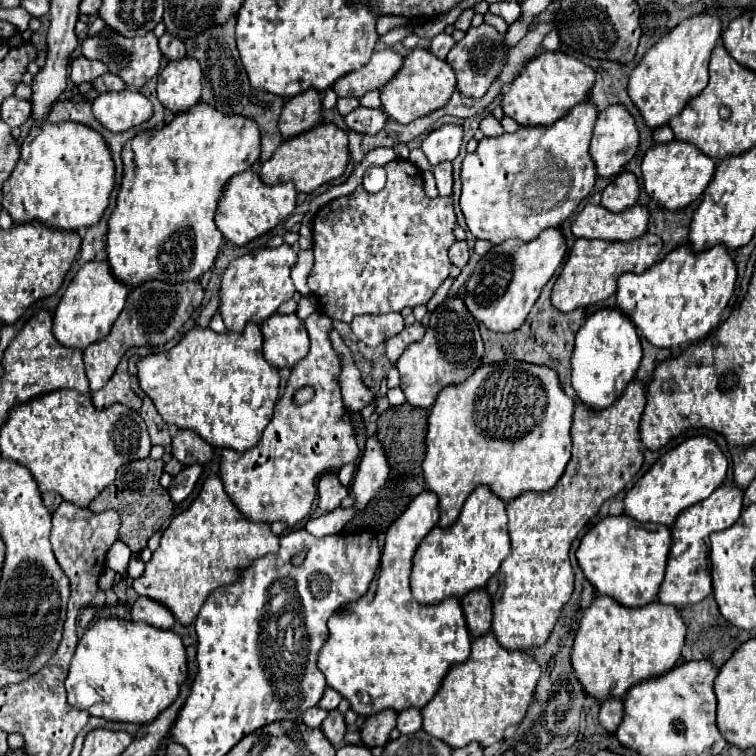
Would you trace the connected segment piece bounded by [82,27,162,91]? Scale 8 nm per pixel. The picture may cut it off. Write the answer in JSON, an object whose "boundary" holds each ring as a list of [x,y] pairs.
{"boundary":[[[104,27],[98,35],[86,37],[82,41],[82,55],[88,57],[88,59],[102,61],[108,67],[110,73],[118,75],[126,83],[128,89],[136,89],[136,91],[160,71],[160,63],[162,63],[162,55],[160,55],[160,49],[158,49],[158,37],[152,31],[144,37],[128,39],[128,37],[120,35],[118,31]]]}

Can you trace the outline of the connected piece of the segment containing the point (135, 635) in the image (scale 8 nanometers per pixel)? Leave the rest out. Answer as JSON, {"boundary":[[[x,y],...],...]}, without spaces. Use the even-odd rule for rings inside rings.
{"boundary":[[[114,615],[100,617],[78,641],[66,679],[68,703],[110,721],[150,723],[174,703],[186,675],[186,649],[174,631]]]}

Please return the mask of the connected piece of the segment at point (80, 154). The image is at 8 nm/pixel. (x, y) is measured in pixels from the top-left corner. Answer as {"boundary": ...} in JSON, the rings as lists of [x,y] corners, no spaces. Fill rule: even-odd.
{"boundary":[[[44,123],[34,125],[22,147],[20,147],[20,161],[16,163],[16,169],[12,175],[4,181],[2,187],[2,209],[10,213],[10,217],[16,223],[28,223],[28,221],[42,221],[48,227],[64,229],[64,231],[76,231],[80,227],[96,225],[108,207],[110,193],[114,189],[114,163],[108,147],[104,147],[104,139],[96,135],[90,127],[84,127],[82,123]]]}

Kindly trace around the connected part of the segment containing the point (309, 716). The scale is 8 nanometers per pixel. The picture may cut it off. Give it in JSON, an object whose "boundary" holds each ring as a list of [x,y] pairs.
{"boundary":[[[312,707],[312,709],[308,709],[308,711],[304,713],[304,723],[306,723],[308,727],[320,727],[320,723],[324,721],[324,717],[326,717],[326,711],[324,711],[324,709]]]}

